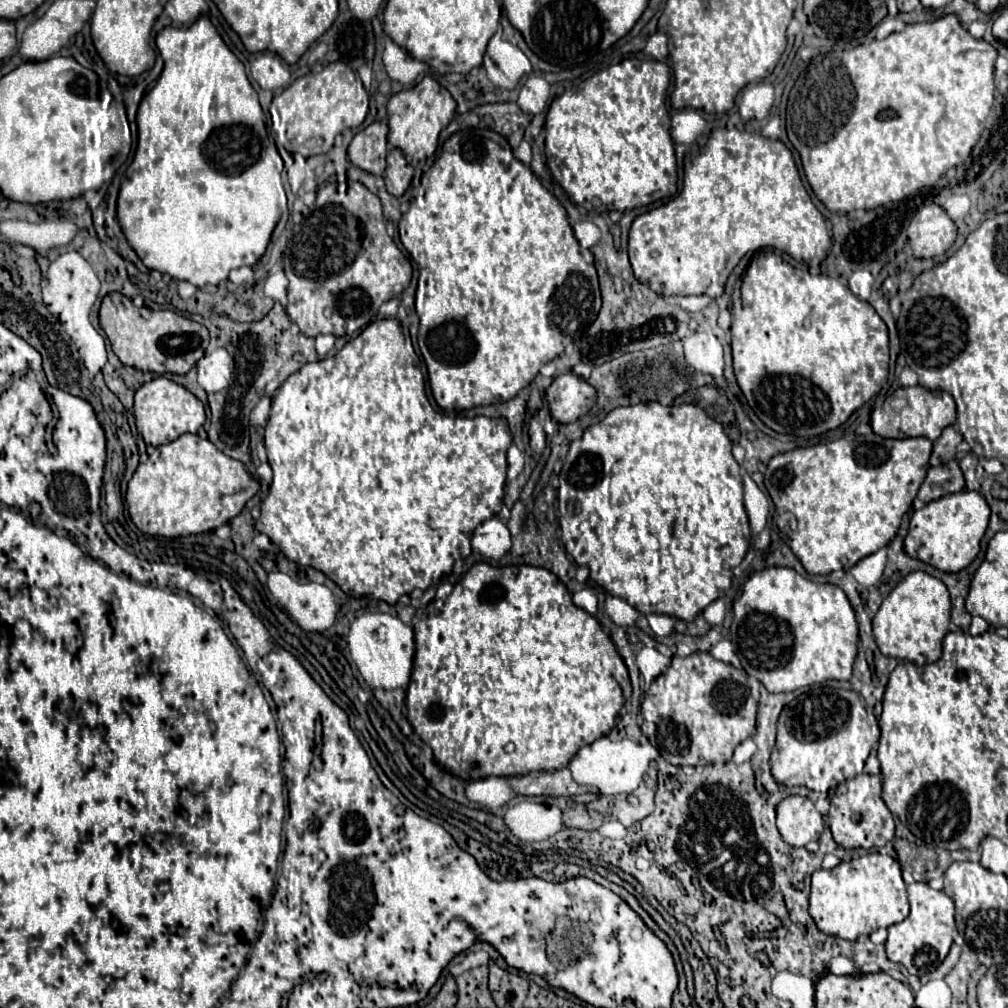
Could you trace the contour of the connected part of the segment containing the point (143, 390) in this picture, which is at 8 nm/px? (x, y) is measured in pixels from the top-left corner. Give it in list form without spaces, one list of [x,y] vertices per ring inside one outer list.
[[[156,377],[136,391],[134,417],[136,417],[136,429],[146,441],[146,445],[164,445],[184,433],[196,433],[198,427],[206,421],[204,405],[186,387],[166,377]]]

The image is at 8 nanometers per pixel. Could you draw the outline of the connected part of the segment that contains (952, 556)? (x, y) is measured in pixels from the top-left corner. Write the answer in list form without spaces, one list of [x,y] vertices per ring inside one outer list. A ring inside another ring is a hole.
[[[958,491],[944,499],[926,503],[924,509],[914,511],[910,517],[908,535],[904,539],[906,555],[934,565],[946,573],[958,573],[966,569],[980,551],[980,539],[988,527],[990,507],[976,491]]]

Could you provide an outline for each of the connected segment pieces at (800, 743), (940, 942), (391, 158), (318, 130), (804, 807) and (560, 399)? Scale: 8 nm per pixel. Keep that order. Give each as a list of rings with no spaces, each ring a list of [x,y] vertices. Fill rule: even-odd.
[[[814,685],[792,699],[780,713],[776,751],[772,751],[770,759],[772,775],[786,787],[804,785],[812,791],[826,793],[842,781],[862,773],[864,761],[878,737],[878,721],[866,711],[866,705],[856,691]]]
[[[928,883],[908,885],[908,901],[910,901],[910,915],[902,923],[888,927],[886,955],[890,961],[904,965],[910,975],[922,977],[926,973],[932,973],[946,959],[950,951],[952,933],[956,931],[954,903],[944,891],[932,889],[928,887]]]
[[[392,149],[386,157],[386,171],[384,171],[384,181],[386,181],[386,191],[394,197],[400,197],[410,181],[412,181],[414,169],[412,165],[404,159],[400,149]]]
[[[342,61],[330,63],[323,67],[320,72],[310,72],[304,77],[298,77],[290,87],[286,87],[282,93],[274,96],[269,112],[272,120],[272,127],[275,132],[275,143],[277,150],[284,148],[294,154],[301,154],[304,157],[320,155],[332,149],[334,137],[342,133],[346,127],[358,127],[366,113],[368,113],[368,93],[360,81],[360,77]]]
[[[790,795],[776,807],[776,825],[784,841],[792,847],[806,847],[810,841],[818,841],[820,833],[824,831],[822,815],[816,811],[814,803],[808,797],[800,797],[800,795]]]
[[[564,373],[558,375],[546,389],[546,401],[554,421],[574,423],[578,417],[586,415],[592,409],[596,403],[596,391],[582,377]]]

